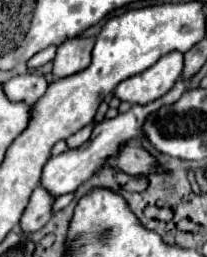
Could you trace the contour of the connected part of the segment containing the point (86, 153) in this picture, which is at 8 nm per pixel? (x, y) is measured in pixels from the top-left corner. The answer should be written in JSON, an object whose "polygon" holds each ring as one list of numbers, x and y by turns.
{"polygon":[[177,79,173,89,169,89,161,99,155,99,147,105,131,105,131,109,127,109,125,113,119,113,115,119,103,119,99,125,95,125,91,139,87,143,83,143,77,149,69,149,57,157,51,157,47,161,47,165,43,167,43,175,41,175,41,185,51,191,55,197,77,191,79,185,83,185,85,181,89,181,101,167,105,167,107,163,103,163,103,159,107,159,107,155,115,155,115,151,119,151,119,147,123,147,123,143,129,143,133,139,141,139,143,131,139,131,139,127,143,127,143,119,147,119,147,115,151,115,151,111,159,111,159,107,177,103,181,99,185,91,185,81]]}

